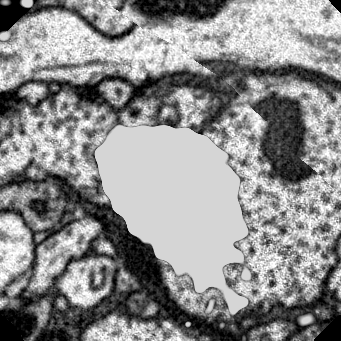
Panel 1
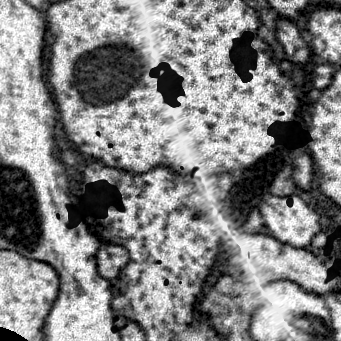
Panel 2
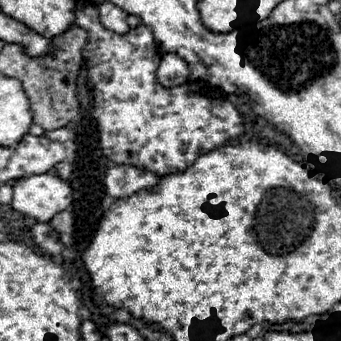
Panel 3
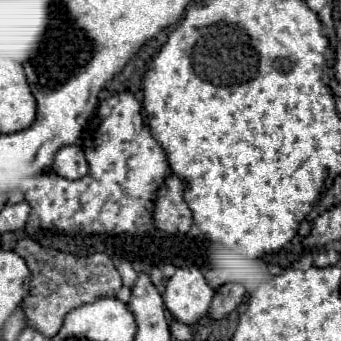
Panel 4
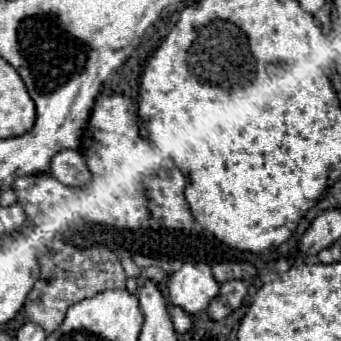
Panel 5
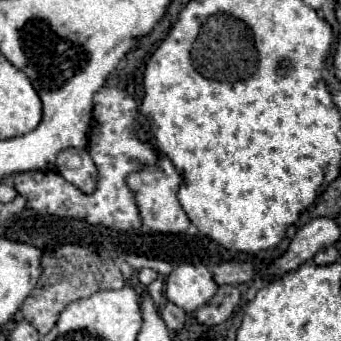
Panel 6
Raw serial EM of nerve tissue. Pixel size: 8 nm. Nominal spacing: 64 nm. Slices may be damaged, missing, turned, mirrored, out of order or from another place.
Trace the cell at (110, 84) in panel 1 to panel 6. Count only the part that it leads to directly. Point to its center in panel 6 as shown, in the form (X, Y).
(75, 165)

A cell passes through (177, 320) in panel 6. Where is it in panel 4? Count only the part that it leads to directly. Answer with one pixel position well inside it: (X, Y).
(181, 332)

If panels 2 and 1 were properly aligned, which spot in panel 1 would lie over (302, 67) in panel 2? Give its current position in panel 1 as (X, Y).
(236, 334)

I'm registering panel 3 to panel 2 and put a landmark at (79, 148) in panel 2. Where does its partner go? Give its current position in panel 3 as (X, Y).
(262, 144)

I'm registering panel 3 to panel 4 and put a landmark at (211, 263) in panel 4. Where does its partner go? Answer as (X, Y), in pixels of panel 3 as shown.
(78, 219)

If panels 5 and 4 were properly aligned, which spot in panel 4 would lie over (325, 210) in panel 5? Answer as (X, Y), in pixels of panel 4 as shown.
(321, 213)

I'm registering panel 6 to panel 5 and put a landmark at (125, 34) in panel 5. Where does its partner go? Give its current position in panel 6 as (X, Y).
(129, 31)

